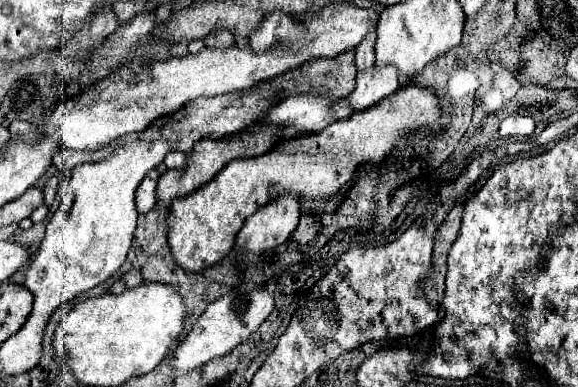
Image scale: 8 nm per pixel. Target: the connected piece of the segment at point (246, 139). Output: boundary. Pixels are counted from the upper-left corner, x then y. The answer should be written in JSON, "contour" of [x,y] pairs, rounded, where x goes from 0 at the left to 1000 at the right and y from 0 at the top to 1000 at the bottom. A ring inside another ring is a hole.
{"contour":[[[458,328],[458,333],[448,333],[441,344],[424,344],[417,354],[400,349],[400,354],[382,354],[382,359],[351,359],[351,364],[344,364],[334,380],[334,390],[324,401],[324,421],[320,421],[317,437],[292,437],[275,457],[275,473],[272,473],[272,535],[275,540],[292,540],[299,514],[334,499],[348,478],[365,468],[403,411],[445,406],[445,401],[462,395],[472,380],[483,344],[486,344],[486,328]]]}

